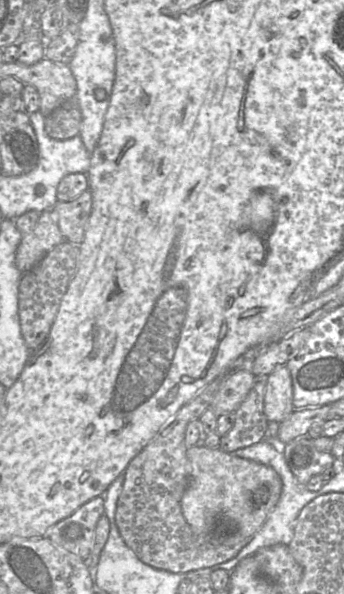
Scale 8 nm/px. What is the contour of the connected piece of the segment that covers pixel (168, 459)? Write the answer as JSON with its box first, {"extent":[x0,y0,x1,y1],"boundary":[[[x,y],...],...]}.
{"extent":[115,372,251,573],"boundary":[[[227,372],[219,375],[170,417],[124,471],[125,479],[115,514],[116,525],[127,546],[142,562],[154,568],[182,573],[211,567],[237,556],[251,539],[228,527],[230,522],[224,519],[218,521],[214,532],[196,534],[185,520],[180,504],[191,475],[184,440],[186,427],[210,408],[226,375]]]}

